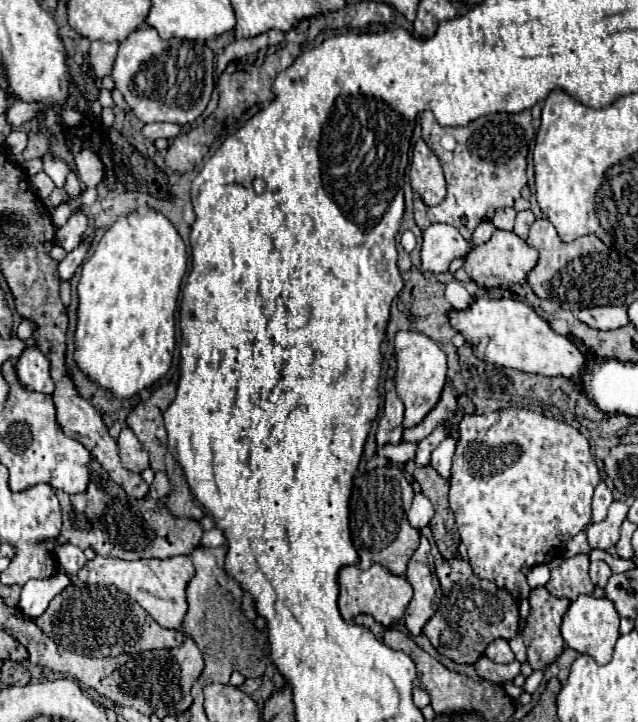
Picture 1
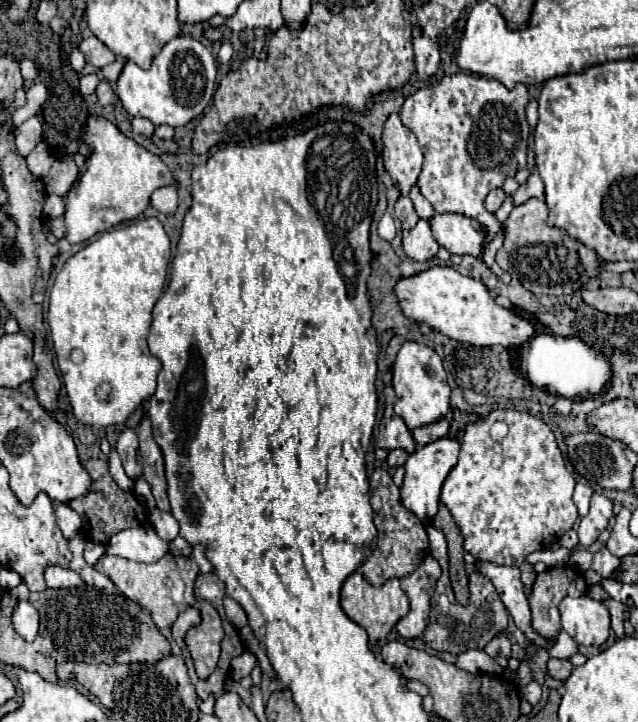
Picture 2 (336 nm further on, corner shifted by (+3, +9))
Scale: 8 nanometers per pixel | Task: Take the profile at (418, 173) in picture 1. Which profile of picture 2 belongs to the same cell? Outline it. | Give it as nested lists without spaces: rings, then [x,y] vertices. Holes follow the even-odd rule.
[[[389,114],[383,126],[383,164],[401,194],[409,194],[423,164],[423,152],[415,134],[405,128],[399,114]]]

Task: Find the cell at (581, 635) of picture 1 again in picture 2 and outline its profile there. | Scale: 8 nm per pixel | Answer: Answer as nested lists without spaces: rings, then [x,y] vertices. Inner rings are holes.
[[[563,598],[559,604],[561,614],[561,626],[563,630],[583,646],[601,646],[611,632],[611,620],[607,608],[589,598]]]

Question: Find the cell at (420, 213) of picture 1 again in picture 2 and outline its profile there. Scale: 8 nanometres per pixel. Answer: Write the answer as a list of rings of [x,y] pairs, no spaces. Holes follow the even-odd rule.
[[[401,196],[395,202],[395,216],[399,218],[403,230],[411,230],[419,222],[419,216],[417,216],[417,212],[415,212],[413,202],[409,200],[409,196]]]

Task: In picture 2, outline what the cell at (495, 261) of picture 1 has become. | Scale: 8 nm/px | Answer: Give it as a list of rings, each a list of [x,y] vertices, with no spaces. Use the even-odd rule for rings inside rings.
[[[457,212],[435,214],[431,220],[433,236],[451,254],[479,256],[485,248],[485,232],[479,222]]]

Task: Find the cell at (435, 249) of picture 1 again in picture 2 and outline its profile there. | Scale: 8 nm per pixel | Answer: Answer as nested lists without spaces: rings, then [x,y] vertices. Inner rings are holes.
[[[419,220],[415,228],[411,228],[409,232],[403,234],[403,250],[409,258],[419,260],[419,262],[429,260],[437,254],[439,244],[433,238],[431,224],[427,220]]]

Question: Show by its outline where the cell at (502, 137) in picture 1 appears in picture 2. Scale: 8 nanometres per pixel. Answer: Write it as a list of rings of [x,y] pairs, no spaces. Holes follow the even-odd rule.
[[[455,74],[445,76],[437,86],[421,88],[409,96],[401,110],[401,122],[417,136],[423,150],[423,170],[419,174],[417,186],[421,194],[433,204],[433,208],[449,208],[449,212],[459,212],[463,216],[475,218],[487,234],[487,240],[495,238],[501,230],[499,220],[487,212],[485,196],[493,188],[501,188],[503,180],[515,176],[517,170],[525,168],[527,158],[527,138],[529,124],[525,120],[525,106],[529,104],[527,86],[519,84],[513,88],[503,86],[501,82],[489,78],[473,78],[473,74]]]

